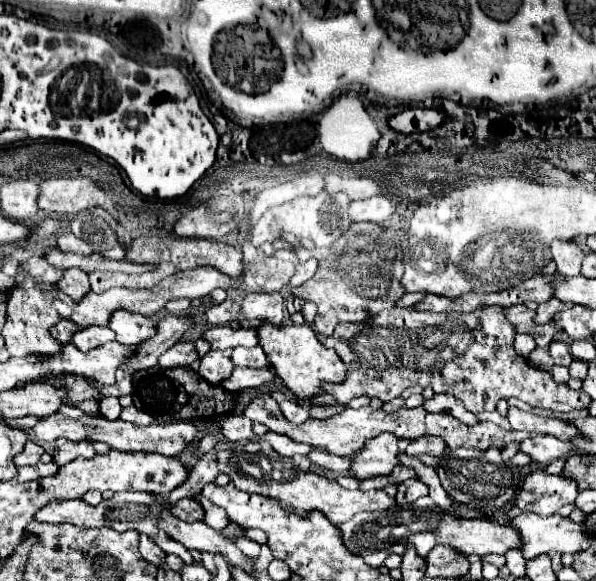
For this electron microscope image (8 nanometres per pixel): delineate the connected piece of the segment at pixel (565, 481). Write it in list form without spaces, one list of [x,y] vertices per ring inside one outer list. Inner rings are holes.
[[[545,470],[529,472],[523,480],[521,490],[517,492],[515,506],[509,518],[523,512],[535,512],[541,516],[553,516],[561,506],[575,502],[579,490],[577,484],[569,478],[551,476]]]

